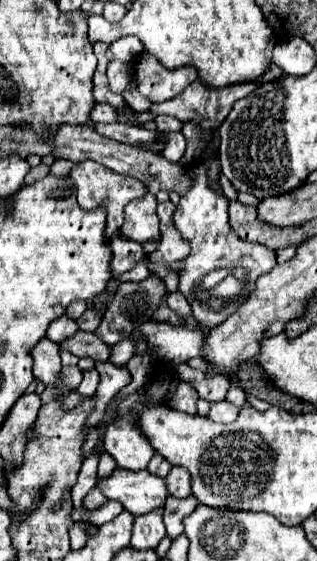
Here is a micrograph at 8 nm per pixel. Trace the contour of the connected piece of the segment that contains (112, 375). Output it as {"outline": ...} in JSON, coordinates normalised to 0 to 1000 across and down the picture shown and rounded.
{"outline":[[[306,647],[300,658],[312,661],[319,668],[319,683],[306,690],[306,722],[281,743],[281,765],[306,761],[331,736],[338,736],[338,725],[344,718],[375,704],[375,697],[413,679],[413,665],[394,658],[394,654],[363,654],[356,647]]]}

